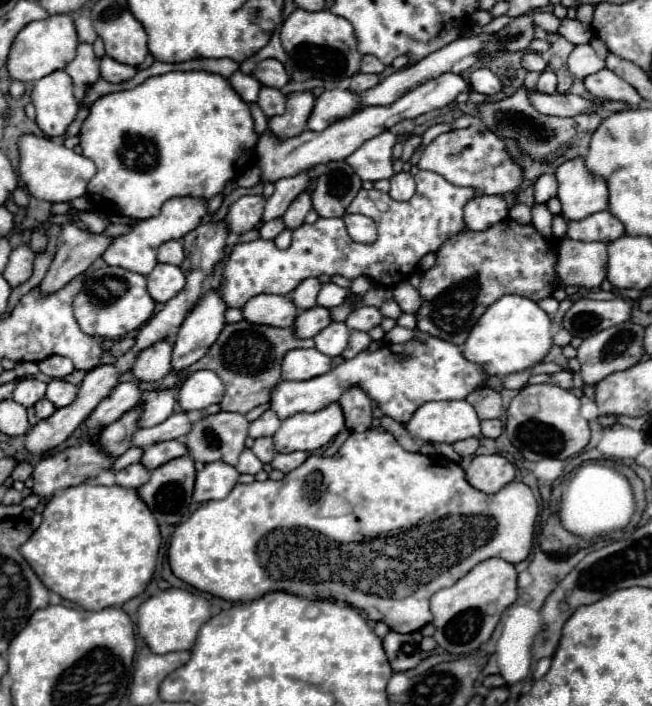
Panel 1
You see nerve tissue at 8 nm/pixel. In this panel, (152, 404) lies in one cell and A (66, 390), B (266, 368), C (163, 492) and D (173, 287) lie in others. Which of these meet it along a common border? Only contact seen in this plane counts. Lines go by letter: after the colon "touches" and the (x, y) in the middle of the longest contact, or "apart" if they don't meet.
A: apart
B: touches (173, 386)
C: apart
D: apart

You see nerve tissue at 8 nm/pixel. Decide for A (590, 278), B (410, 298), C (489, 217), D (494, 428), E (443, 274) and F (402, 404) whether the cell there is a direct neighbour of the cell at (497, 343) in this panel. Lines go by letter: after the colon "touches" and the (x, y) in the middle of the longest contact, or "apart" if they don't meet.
A: apart
B: apart
C: apart
D: apart
E: touches (491, 304)
F: touches (472, 361)

